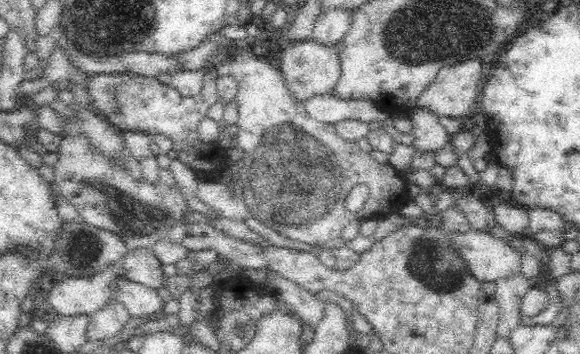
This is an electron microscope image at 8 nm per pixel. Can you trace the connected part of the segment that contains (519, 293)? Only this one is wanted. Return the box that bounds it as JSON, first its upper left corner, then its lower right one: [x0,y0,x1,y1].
[495,275,534,337]

